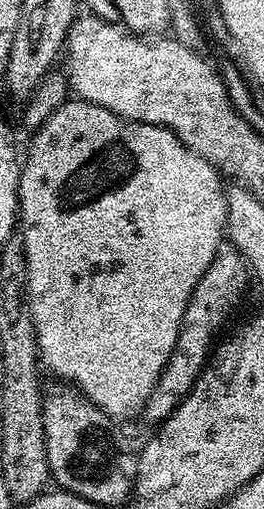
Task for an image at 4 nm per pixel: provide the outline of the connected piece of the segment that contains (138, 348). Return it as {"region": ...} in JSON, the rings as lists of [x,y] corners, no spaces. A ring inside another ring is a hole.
{"region":[[[67,100],[58,108],[58,110],[41,126],[36,127],[33,143],[29,146],[29,154],[24,159],[21,167],[21,183],[19,184],[19,196],[21,197],[21,213],[19,215],[19,233],[23,236],[23,248],[26,250],[26,264],[28,276],[28,300],[30,302],[31,316],[34,318],[35,332],[38,338],[38,352],[40,354],[40,365],[57,377],[57,380],[64,380],[66,383],[77,387],[81,393],[88,396],[92,402],[100,408],[104,414],[108,414],[114,420],[120,418],[133,418],[142,413],[147,404],[147,400],[153,395],[153,390],[157,387],[159,376],[163,372],[165,366],[169,362],[173,350],[177,348],[179,340],[179,332],[181,331],[181,321],[185,315],[185,309],[189,303],[189,297],[195,292],[195,288],[199,284],[199,280],[203,276],[203,272],[207,272],[207,268],[217,259],[219,251],[222,249],[223,239],[227,234],[227,223],[229,221],[229,209],[227,208],[227,200],[225,199],[227,190],[221,181],[222,175],[215,167],[208,162],[203,156],[199,156],[191,148],[187,148],[187,144],[183,144],[183,140],[179,140],[179,136],[175,136],[165,126],[155,126],[146,122],[128,122],[127,119],[121,118],[115,112],[111,112],[107,108],[103,108],[99,104],[91,104],[90,102],[82,102],[80,100]]]}

